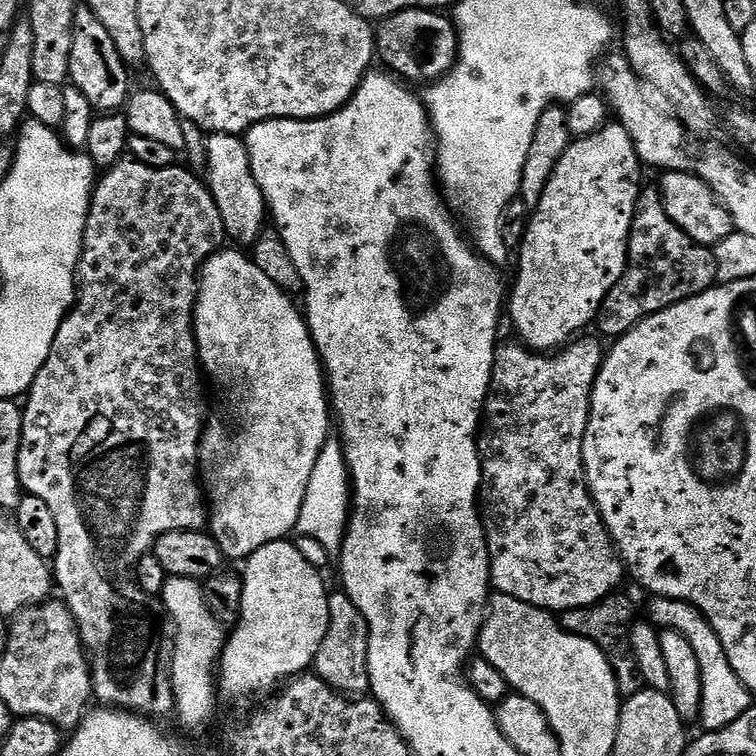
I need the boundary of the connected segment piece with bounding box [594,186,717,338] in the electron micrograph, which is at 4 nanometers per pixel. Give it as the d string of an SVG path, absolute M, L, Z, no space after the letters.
M645 187L636 203L628 235L628 265L614 290L606 294L594 321L595 331L600 331L601 337L622 337L647 316L658 314L683 300L703 296L707 288L716 283L715 251L694 242L690 234L670 222L670 214L666 214L662 206L659 187Z

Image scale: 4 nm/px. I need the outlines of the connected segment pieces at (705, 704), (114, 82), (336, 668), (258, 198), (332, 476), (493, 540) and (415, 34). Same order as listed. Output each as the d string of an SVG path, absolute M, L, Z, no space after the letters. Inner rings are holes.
M652 596L649 601L647 619L657 629L682 634L682 638L690 642L690 647L698 657L698 670L702 670L702 702L698 717L701 729L704 732L717 732L730 726L730 722L738 722L738 718L742 718L746 710L754 707L754 694L745 686L742 678L734 674L734 666L730 666L730 658L726 658L726 650L722 650L722 642L708 619L693 604L681 600Z
M77 7L72 23L72 45L70 46L70 66L68 80L86 96L93 113L119 113L127 105L130 95L128 88L130 69L122 62L122 54L118 54L114 41L106 26L98 22L98 18L89 8Z
M336 590L329 595L330 626L326 630L326 638L322 638L322 646L318 646L315 675L322 682L326 682L338 694L349 698L360 698L369 691L368 683L368 623L366 618L350 602L350 598L343 590Z
M221 132L211 133L204 141L204 163L208 168L206 183L212 191L218 214L224 223L224 234L233 245L251 246L266 228L266 205L264 195L254 182L254 170L250 170L250 154L240 136L231 136Z
M335 443L325 444L318 462L314 462L314 474L310 474L310 486L302 502L302 514L298 514L295 526L299 535L317 539L331 554L339 553L344 544L350 515L350 477L344 463L344 449Z
M577 338L551 354L534 352L520 342L515 342L516 344L501 343L496 349L496 357L492 367L492 381L488 387L488 397L484 399L482 423L478 429L478 451L480 453L478 507L480 519L484 521L484 537L488 543L488 561L492 563L492 588L501 596L518 598L530 606L545 608L553 614L596 605L598 601L613 595L619 589L617 587L622 580L626 578L624 563L618 557L604 519L600 517L600 512L592 501L592 495L588 492L588 479L584 473L582 446L588 425L588 415L592 409L592 387L596 384L600 367L606 355L605 349L603 347L600 349L599 342L601 343L601 341L599 339L596 339L597 341L584 339Z
M407 8L393 16L386 16L375 25L376 56L391 75L413 85L427 86L448 75L456 66L460 43L456 26L443 11L431 8ZM408 80L413 80L408 81Z

